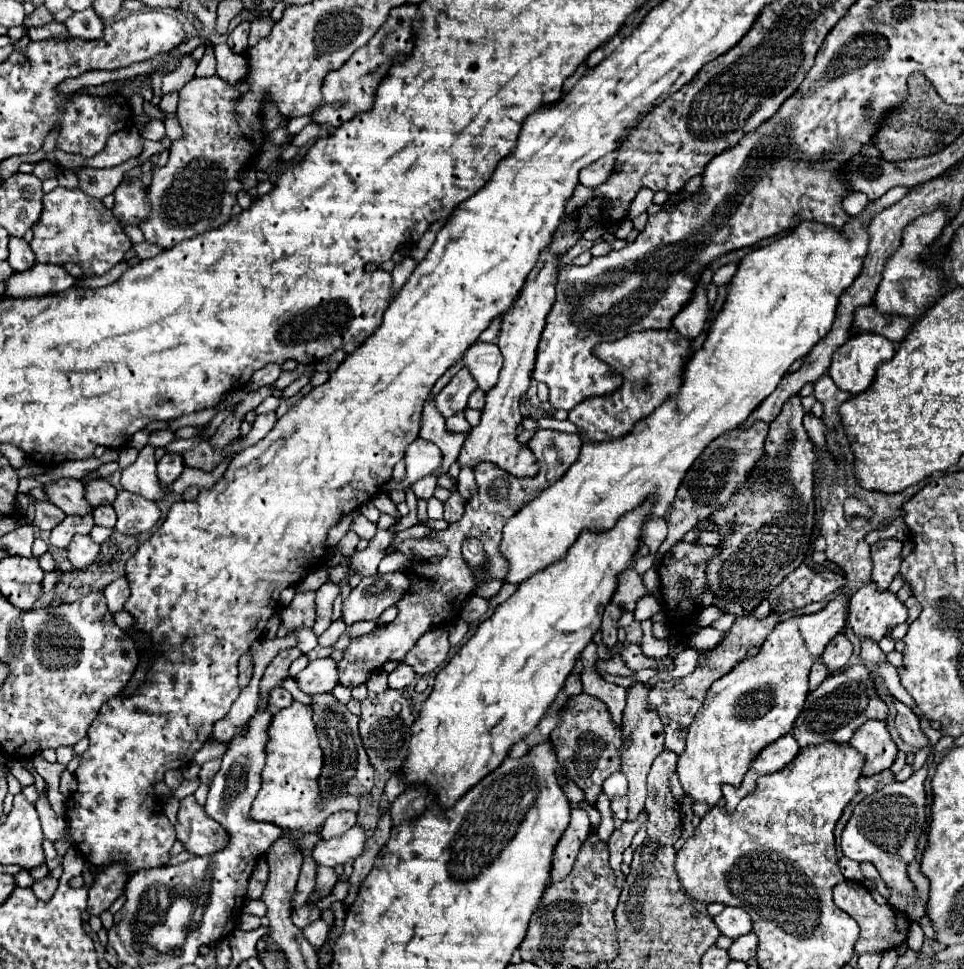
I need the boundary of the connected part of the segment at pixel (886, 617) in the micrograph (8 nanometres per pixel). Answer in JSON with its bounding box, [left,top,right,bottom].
[849,582,907,642]

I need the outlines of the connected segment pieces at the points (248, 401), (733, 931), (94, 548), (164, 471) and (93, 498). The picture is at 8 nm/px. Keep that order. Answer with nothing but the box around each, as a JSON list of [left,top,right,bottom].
[[235,386,275,418],[715,906,753,940],[67,536,99,568],[157,454,185,488],[85,478,117,508]]

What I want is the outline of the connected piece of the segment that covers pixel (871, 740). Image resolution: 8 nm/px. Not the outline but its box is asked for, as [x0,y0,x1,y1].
[849,720,897,776]

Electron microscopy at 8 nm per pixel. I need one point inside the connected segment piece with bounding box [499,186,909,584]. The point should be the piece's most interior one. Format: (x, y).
(783, 298)

